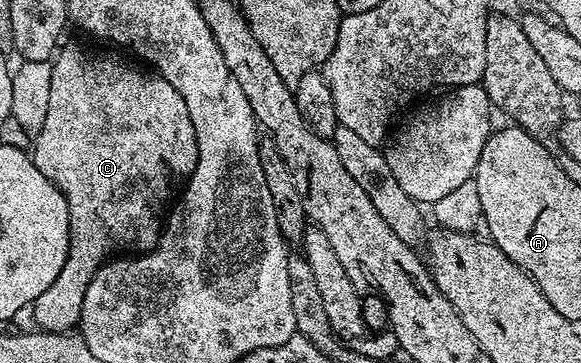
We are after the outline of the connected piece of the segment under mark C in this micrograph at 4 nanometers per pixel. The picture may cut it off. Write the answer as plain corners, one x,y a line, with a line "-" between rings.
65,42
57,50
51,60
50,105
46,112
46,122
42,124
42,133
35,135
30,148
34,165
38,165
42,177
49,179
62,193
62,197
66,197
66,205
68,206
68,252
66,253
66,261
62,265
62,273
58,273
58,277
54,277
54,285
50,285
50,289
46,289
46,293
42,293
42,297
33,301
30,314
32,314
33,321
36,322
33,324
39,330
65,333
71,332
79,324
82,317
82,301
86,301
86,289
98,268
109,262
117,252
147,253
156,248
160,240
162,220
166,215
164,202
168,198
171,200
183,188
188,176
194,173
198,161
198,137
194,133
194,125
190,122
190,113
186,109
186,101
182,101
178,89
174,89
174,85
170,85
170,81
166,81
159,73
153,73
151,70
139,71
138,68
131,67
130,64
123,63
120,59
111,59
108,55
95,55
94,52
87,51
86,48
79,47
76,43
67,43

